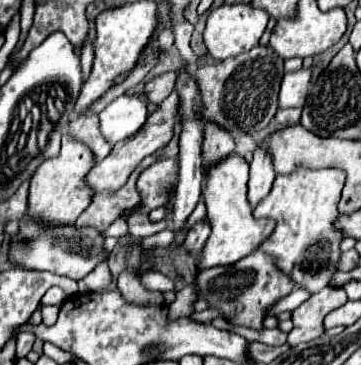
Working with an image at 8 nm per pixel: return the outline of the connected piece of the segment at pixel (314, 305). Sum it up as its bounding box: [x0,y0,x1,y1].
[287,286,345,346]

